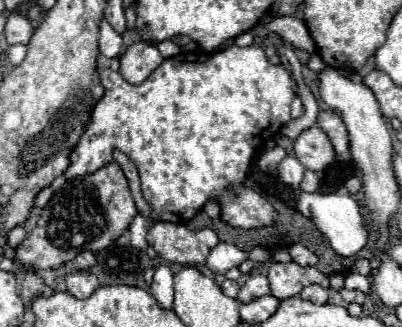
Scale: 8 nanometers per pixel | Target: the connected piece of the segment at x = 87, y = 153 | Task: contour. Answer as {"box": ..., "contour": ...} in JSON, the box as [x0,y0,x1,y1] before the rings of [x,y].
{"box":[65,44,295,228],"contour":[[[233,44],[231,48],[215,54],[183,52],[163,60],[163,64],[137,86],[125,82],[119,72],[109,68],[99,70],[99,78],[105,86],[105,96],[97,102],[85,134],[81,136],[77,150],[71,154],[71,166],[65,172],[67,176],[83,176],[99,170],[105,162],[113,160],[111,152],[117,148],[137,166],[141,192],[153,212],[165,222],[185,224],[201,212],[207,202],[217,202],[223,222],[233,228],[259,228],[275,224],[277,210],[267,198],[251,188],[245,188],[245,178],[257,150],[257,136],[269,140],[291,120],[289,106],[295,98],[295,82],[281,64],[271,64],[267,60],[263,48],[241,48]]]}

